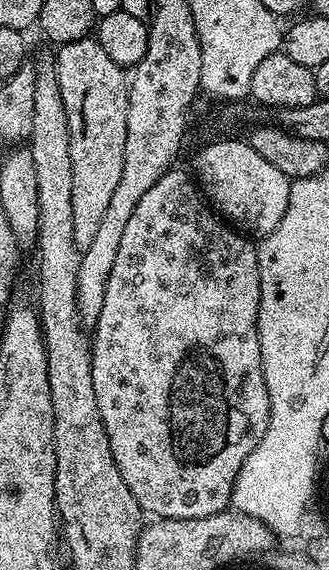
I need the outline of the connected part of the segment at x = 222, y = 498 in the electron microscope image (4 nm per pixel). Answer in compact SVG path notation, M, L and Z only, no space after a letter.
M171 169L163 173L160 181L140 197L140 205L132 209L116 262L112 265L112 277L108 277L108 289L104 289L104 309L100 309L100 321L92 328L92 385L96 389L96 401L108 441L112 445L112 457L124 485L136 497L147 516L164 519L199 519L227 510L234 482L240 465L256 449L258 439L268 429L270 402L268 389L262 372L262 354L258 336L258 310L260 309L260 269L258 268L257 246L245 234L231 229L208 206L199 184L186 171Z

